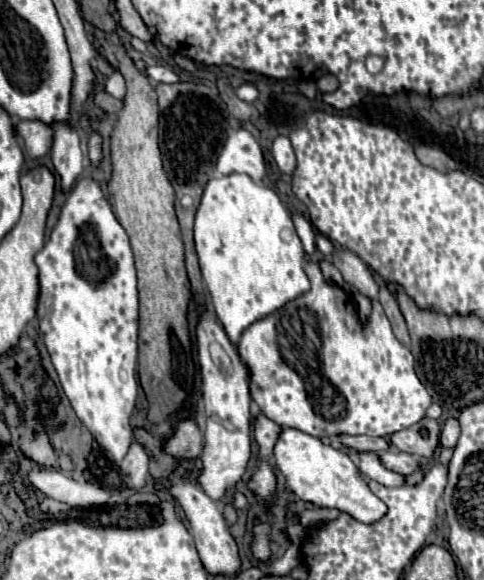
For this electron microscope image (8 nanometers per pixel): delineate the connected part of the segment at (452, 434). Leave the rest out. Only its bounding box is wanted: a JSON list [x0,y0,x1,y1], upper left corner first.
[440,417,460,447]

